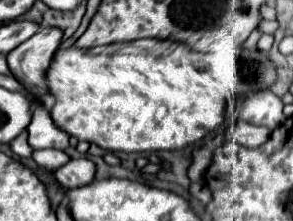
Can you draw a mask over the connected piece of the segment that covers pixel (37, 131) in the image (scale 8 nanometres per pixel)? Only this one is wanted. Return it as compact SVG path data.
M39 99L37 103L33 103L33 121L29 125L29 145L33 149L55 147L63 151L69 147L69 133L57 127L57 123L51 119L49 109Z

